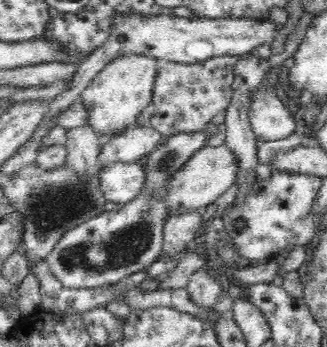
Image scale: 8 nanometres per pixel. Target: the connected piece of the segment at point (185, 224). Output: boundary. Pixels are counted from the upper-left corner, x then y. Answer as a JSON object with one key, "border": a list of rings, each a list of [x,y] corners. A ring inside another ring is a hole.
{"border":[[[191,210],[167,218],[163,227],[163,248],[161,256],[177,258],[186,251],[187,244],[195,239],[202,220],[203,210]]]}

